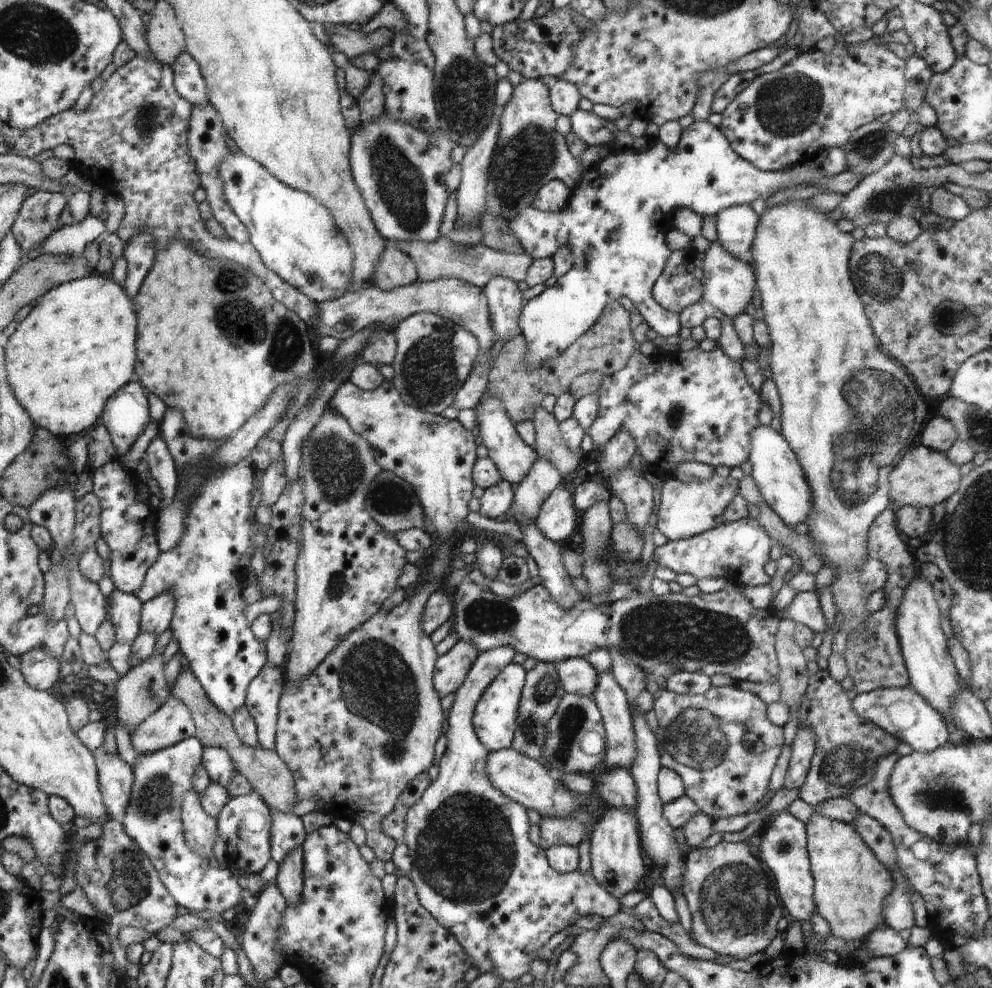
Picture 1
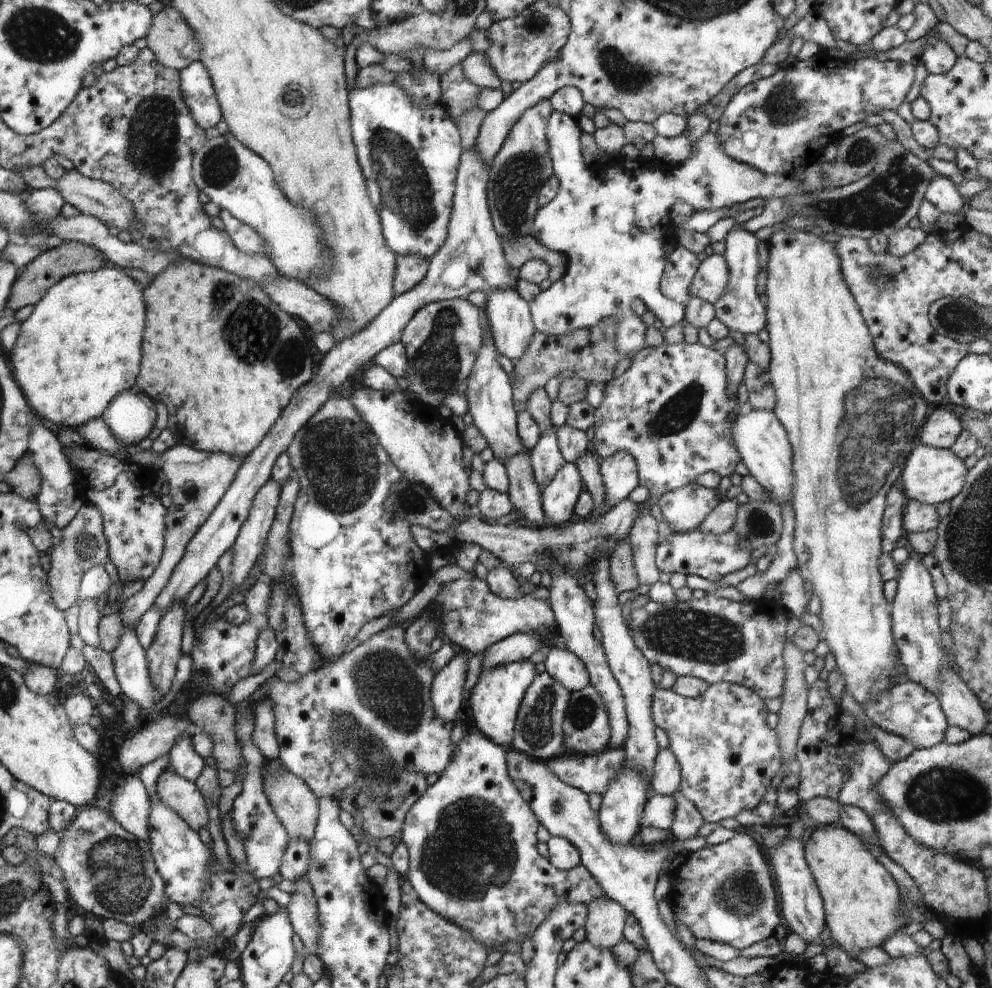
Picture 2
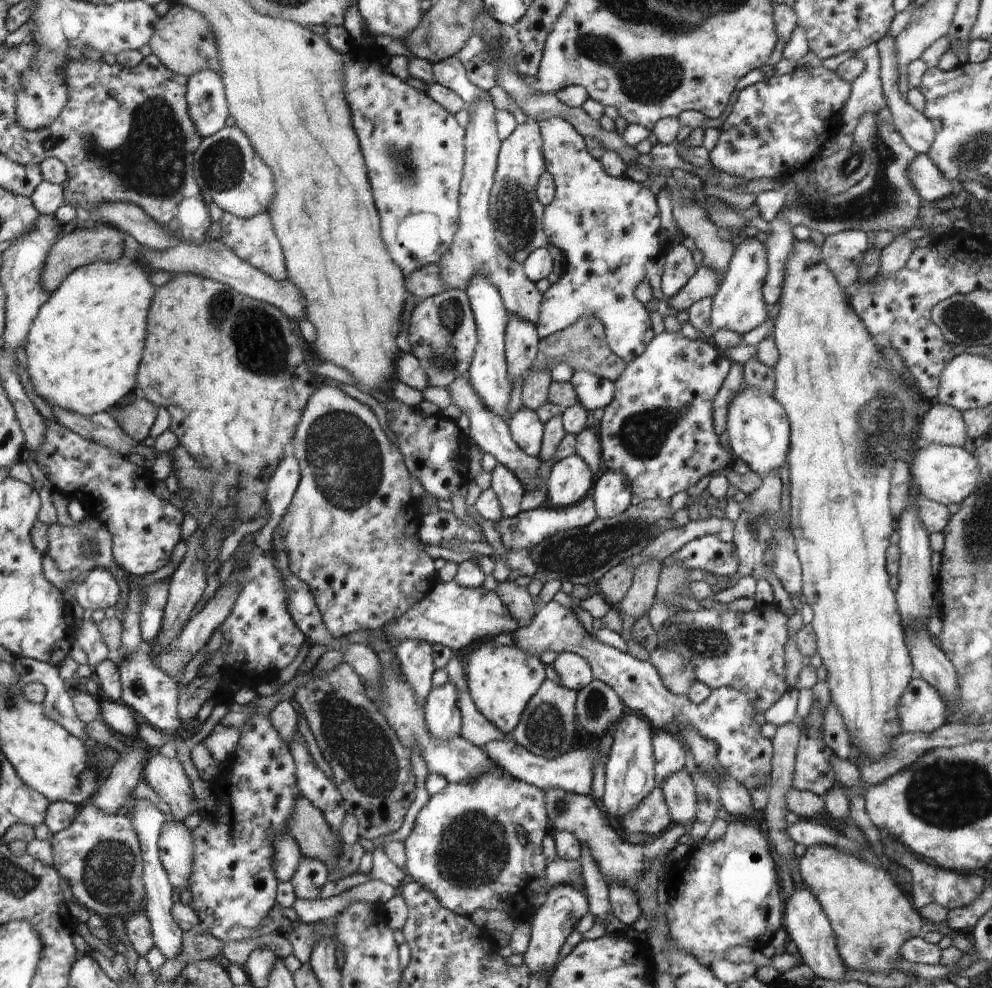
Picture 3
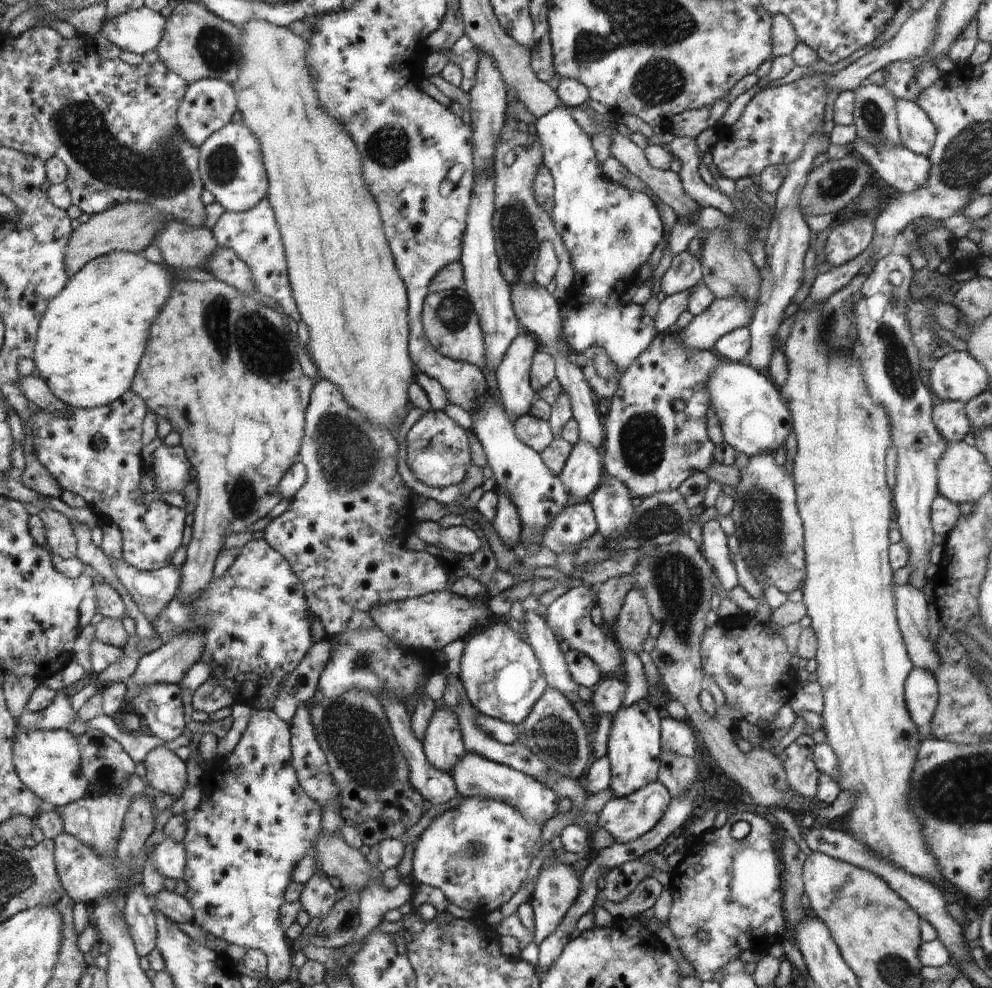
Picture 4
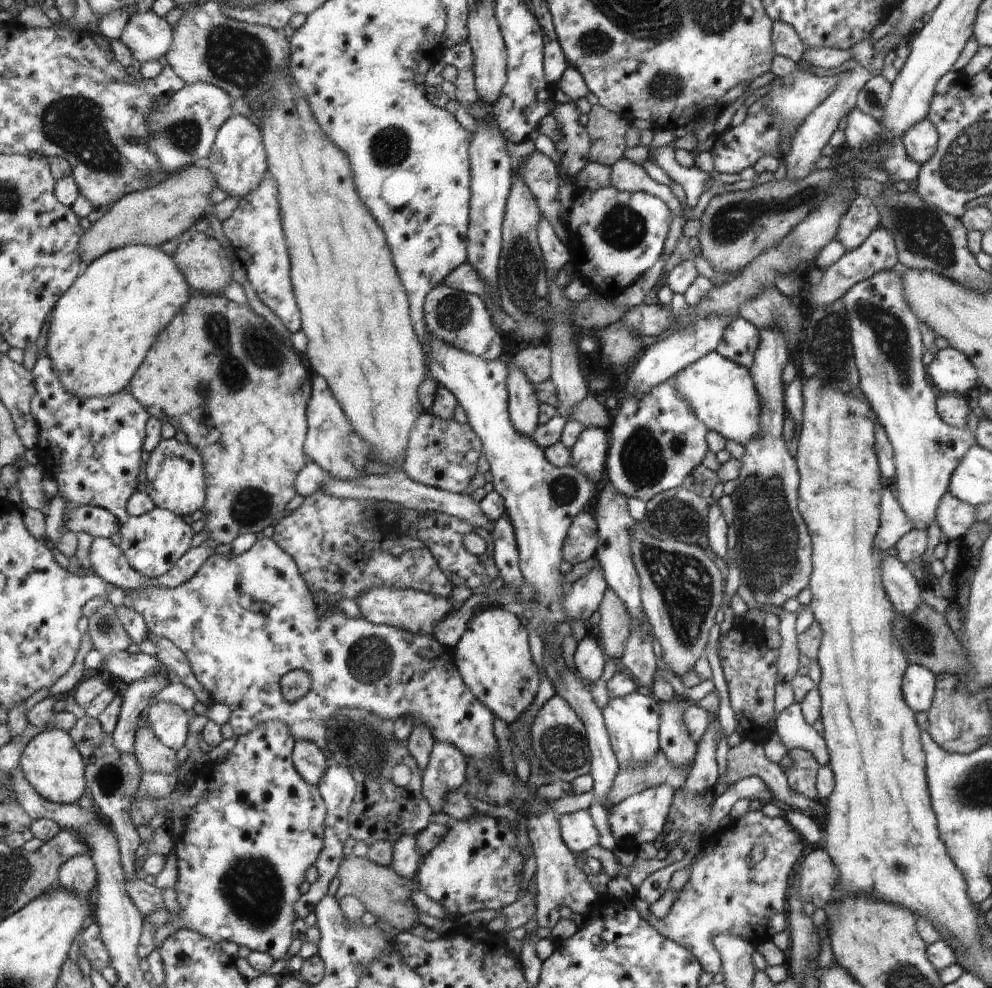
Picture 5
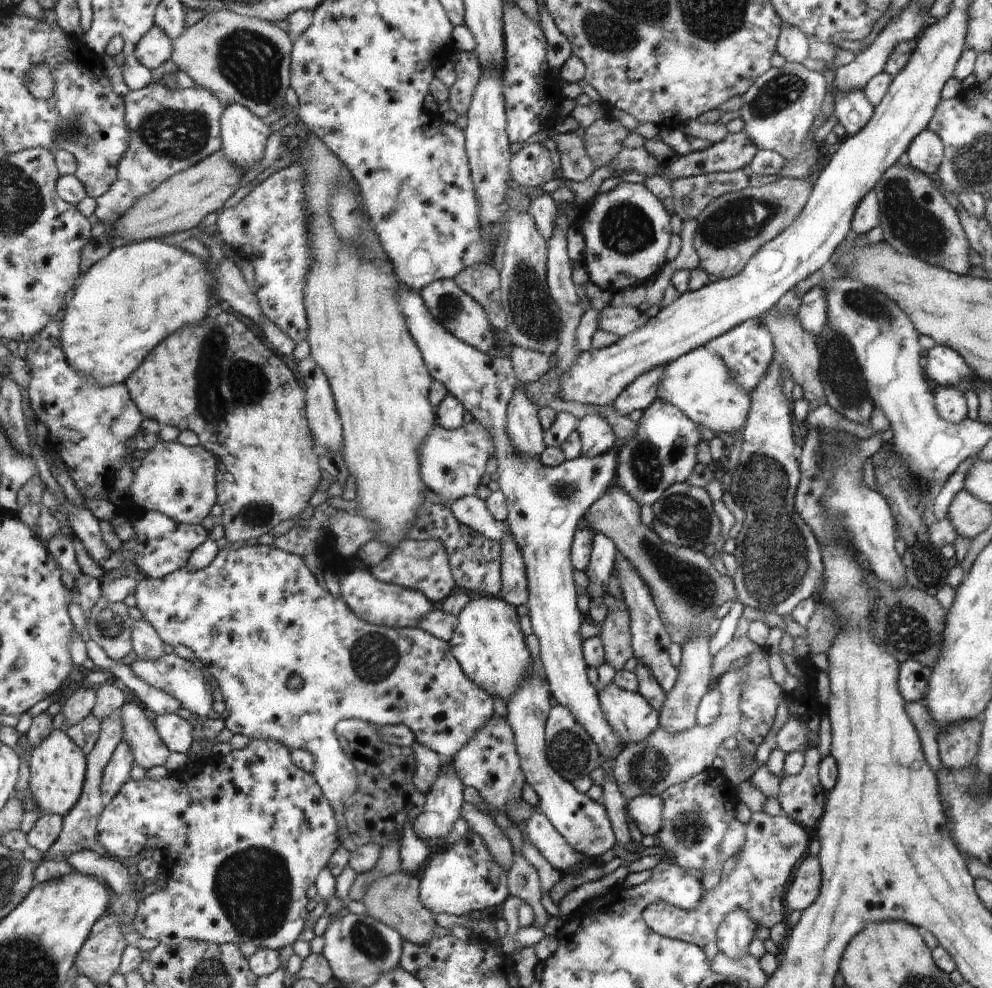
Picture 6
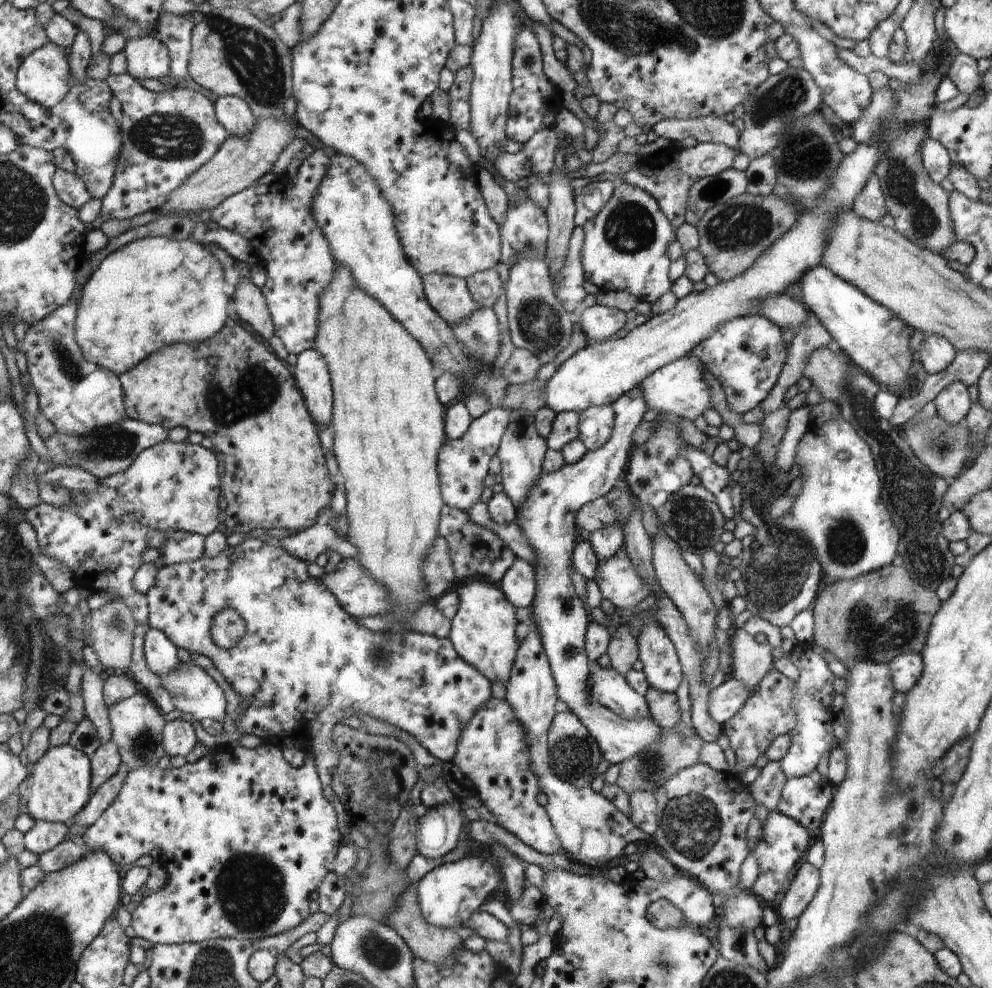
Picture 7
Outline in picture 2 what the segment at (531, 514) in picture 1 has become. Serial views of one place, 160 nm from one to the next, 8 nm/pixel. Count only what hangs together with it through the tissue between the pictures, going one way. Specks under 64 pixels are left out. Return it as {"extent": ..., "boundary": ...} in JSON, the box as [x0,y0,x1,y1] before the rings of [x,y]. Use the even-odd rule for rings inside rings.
{"extent":[528,428,565,490],"boundary":[[[557,428],[542,432],[539,443],[528,454],[532,468],[535,469],[536,481],[539,482],[542,490],[548,482],[552,482],[556,472],[565,464],[558,445]]]}

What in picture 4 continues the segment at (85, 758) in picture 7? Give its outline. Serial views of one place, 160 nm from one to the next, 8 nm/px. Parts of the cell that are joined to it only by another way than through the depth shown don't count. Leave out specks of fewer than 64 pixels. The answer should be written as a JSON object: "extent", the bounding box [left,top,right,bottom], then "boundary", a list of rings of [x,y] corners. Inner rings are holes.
{"extent":[15,729,91,807],"boundary":[[[32,729],[17,732],[15,738],[15,763],[20,778],[46,802],[57,807],[67,807],[88,797],[91,782],[83,771],[83,748],[79,737],[68,729],[48,731]]]}

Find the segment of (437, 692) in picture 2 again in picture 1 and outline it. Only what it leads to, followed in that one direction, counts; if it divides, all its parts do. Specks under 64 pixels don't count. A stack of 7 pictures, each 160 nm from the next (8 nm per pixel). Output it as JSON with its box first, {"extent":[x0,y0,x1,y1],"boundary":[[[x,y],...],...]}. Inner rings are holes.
{"extent":[434,639,479,697],"boundary":[[[460,639],[446,654],[439,656],[435,664],[434,685],[441,697],[454,694],[463,686],[479,655],[473,644]]]}

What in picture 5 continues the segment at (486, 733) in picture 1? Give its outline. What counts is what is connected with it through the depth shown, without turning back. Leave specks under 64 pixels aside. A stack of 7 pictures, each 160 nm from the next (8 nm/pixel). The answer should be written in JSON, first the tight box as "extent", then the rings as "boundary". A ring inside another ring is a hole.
{"extent":[454,607,540,725],"boundary":[[[502,607],[482,608],[467,622],[454,651],[460,676],[471,692],[495,713],[496,718],[508,725],[518,722],[532,704],[540,684],[538,668],[530,656],[528,632],[520,620]]]}

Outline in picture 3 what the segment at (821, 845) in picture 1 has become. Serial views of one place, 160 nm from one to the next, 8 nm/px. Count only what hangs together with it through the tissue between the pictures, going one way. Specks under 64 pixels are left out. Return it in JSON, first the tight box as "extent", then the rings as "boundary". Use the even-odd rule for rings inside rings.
{"extent":[800,846,922,972],"boundary":[[[810,846],[800,859],[803,885],[819,900],[824,913],[831,922],[837,942],[837,950],[848,969],[858,971],[891,972],[893,962],[900,960],[904,944],[918,937],[922,918],[912,908],[912,902],[902,894],[900,886],[882,868],[872,866],[864,858],[832,846]]]}

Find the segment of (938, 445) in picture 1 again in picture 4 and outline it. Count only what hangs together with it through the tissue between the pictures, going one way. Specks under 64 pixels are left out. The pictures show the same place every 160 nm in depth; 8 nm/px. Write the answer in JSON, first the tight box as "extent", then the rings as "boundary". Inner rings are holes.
{"extent":[932,401,970,443],"boundary":[[[940,401],[932,411],[932,420],[948,443],[964,441],[970,432],[970,418],[966,418],[964,403],[958,401]]]}

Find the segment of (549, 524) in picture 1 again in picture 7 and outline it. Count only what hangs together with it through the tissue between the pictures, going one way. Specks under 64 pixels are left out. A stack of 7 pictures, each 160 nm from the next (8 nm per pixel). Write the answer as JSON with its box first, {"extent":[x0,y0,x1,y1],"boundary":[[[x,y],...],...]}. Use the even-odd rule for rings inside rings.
{"extent":[579,405,615,451],"boundary":[[[613,405],[588,407],[579,413],[579,435],[588,451],[604,447],[610,440],[615,426]]]}

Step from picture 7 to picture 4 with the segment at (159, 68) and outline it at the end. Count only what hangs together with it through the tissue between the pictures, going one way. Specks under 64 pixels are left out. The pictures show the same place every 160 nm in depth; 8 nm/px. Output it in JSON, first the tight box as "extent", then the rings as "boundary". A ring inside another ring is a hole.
{"extent":[101,4,166,55],"boundary":[[[144,4],[139,9],[107,17],[101,31],[122,51],[143,55],[152,52],[162,42],[166,34],[166,19]]]}

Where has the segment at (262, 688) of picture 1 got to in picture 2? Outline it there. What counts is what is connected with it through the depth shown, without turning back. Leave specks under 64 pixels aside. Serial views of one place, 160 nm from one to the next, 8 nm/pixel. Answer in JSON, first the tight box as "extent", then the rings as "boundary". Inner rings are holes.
{"extent":[252,698,279,760],"boundary":[[[265,698],[254,706],[255,720],[252,740],[267,760],[279,759],[279,740],[275,733],[275,712],[270,699]]]}

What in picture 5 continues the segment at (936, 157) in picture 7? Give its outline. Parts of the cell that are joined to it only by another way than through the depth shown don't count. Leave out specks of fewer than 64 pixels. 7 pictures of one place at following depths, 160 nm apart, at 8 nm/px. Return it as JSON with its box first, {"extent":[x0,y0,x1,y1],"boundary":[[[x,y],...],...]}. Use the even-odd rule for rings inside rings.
{"extent":[901,116,938,166],"boundary":[[[927,116],[911,126],[901,136],[902,144],[908,156],[920,166],[933,156],[938,139],[936,127]]]}

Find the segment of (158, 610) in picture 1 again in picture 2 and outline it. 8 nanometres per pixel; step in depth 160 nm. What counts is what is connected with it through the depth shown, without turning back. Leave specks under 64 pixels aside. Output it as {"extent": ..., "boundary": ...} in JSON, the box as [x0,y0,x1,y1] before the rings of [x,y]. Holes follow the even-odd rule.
{"extent":[155,144,517,615],"boundary":[[[476,144],[470,146],[470,149],[464,152],[459,168],[455,206],[452,208],[451,224],[448,224],[448,240],[439,252],[429,259],[428,274],[424,276],[420,284],[405,294],[396,295],[391,305],[382,314],[376,316],[368,326],[364,326],[364,330],[358,330],[358,334],[352,334],[344,340],[337,340],[337,344],[322,360],[320,372],[316,372],[311,382],[300,388],[294,395],[291,403],[284,408],[283,415],[276,420],[275,426],[267,434],[267,438],[246,458],[246,462],[240,466],[236,479],[230,484],[222,500],[218,502],[212,514],[190,540],[180,564],[170,576],[170,582],[164,586],[164,590],[156,598],[155,606],[162,615],[172,604],[178,604],[178,600],[188,598],[196,585],[206,579],[209,572],[217,566],[220,557],[235,544],[258,490],[271,479],[276,457],[287,451],[292,438],[303,429],[304,424],[307,424],[312,416],[316,415],[316,412],[320,411],[322,404],[330,398],[330,394],[338,386],[342,386],[350,376],[354,376],[364,363],[367,365],[368,362],[372,363],[375,357],[388,346],[401,342],[404,328],[416,312],[420,311],[420,308],[447,299],[467,300],[469,294],[475,291],[482,291],[486,296],[490,296],[498,288],[517,290],[517,280],[512,278],[512,272],[504,256],[502,239],[496,233],[494,218],[491,217],[487,202],[488,172],[490,172],[490,165],[486,166],[480,160],[480,154],[476,152]]]}

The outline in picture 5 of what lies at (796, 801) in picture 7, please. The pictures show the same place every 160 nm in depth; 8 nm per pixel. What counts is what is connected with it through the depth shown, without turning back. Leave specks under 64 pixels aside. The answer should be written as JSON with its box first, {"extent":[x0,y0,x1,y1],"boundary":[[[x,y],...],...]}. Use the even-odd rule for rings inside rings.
{"extent":[785,748,819,800],"boundary":[[[793,748],[787,752],[792,759],[792,764],[785,770],[788,784],[800,794],[819,800],[818,782],[819,761],[808,750],[803,748]]]}

